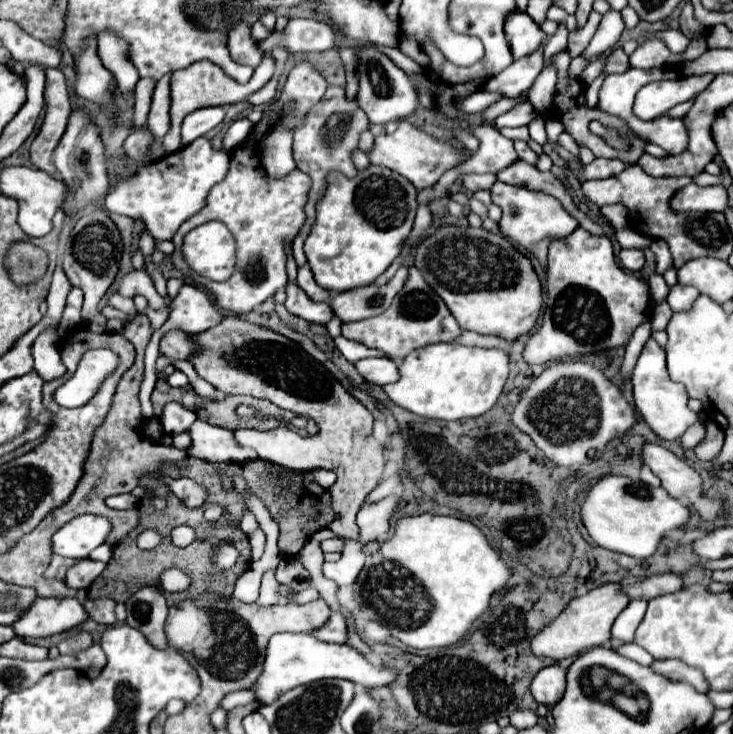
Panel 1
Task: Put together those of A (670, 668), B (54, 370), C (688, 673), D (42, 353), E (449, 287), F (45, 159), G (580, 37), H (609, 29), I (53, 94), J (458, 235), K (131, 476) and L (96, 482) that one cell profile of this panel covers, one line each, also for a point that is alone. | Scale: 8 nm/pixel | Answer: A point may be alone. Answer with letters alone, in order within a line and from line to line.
A C
B D
E J
F I
G
H
K L

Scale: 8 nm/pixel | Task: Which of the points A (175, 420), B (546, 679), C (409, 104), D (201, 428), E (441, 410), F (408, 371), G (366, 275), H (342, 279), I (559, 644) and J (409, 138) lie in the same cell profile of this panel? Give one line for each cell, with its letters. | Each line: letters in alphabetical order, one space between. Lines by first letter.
A
B
C
D
E F
G H
I
J

